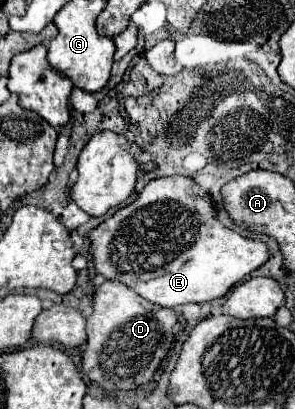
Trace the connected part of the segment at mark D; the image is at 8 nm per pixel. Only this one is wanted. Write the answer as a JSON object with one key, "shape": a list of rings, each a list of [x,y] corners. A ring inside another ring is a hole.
{"shape":[[[106,281],[102,283],[92,299],[94,313],[88,317],[86,323],[86,349],[82,353],[82,369],[88,375],[90,381],[98,383],[104,391],[128,391],[136,389],[142,383],[148,383],[158,369],[160,361],[166,357],[168,349],[174,343],[174,327],[178,323],[178,315],[174,309],[166,309],[160,305],[152,305],[150,301],[142,299],[138,293],[134,293],[130,287],[126,287],[122,281]]]}

